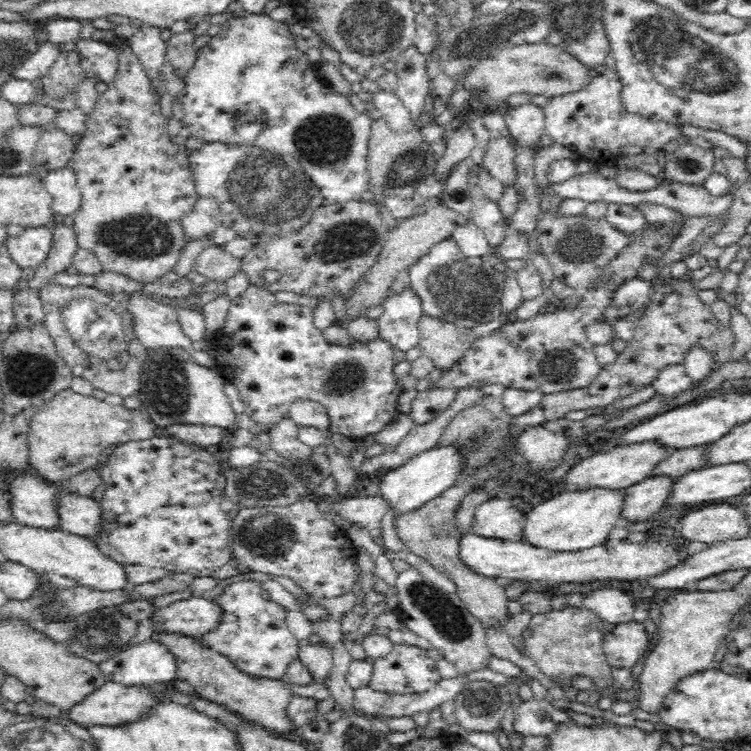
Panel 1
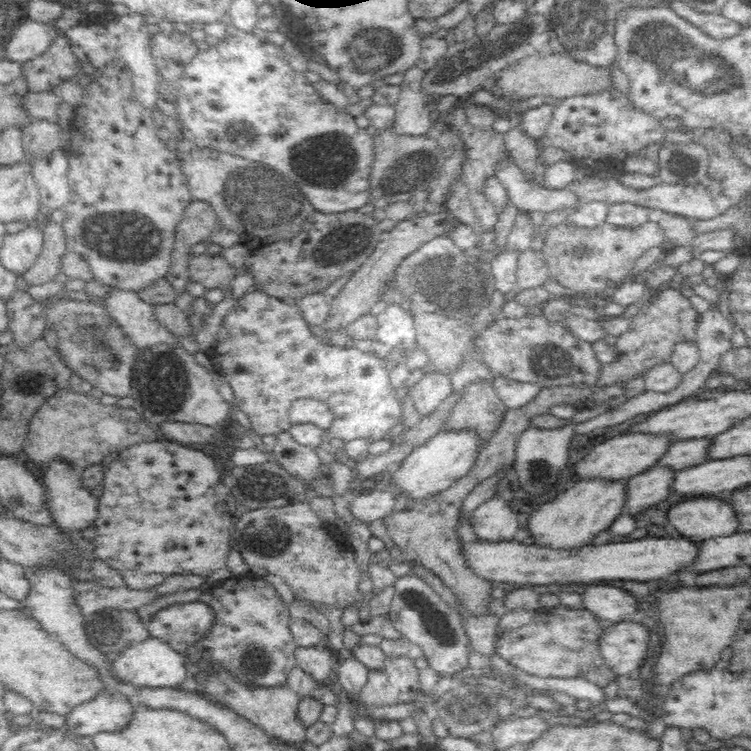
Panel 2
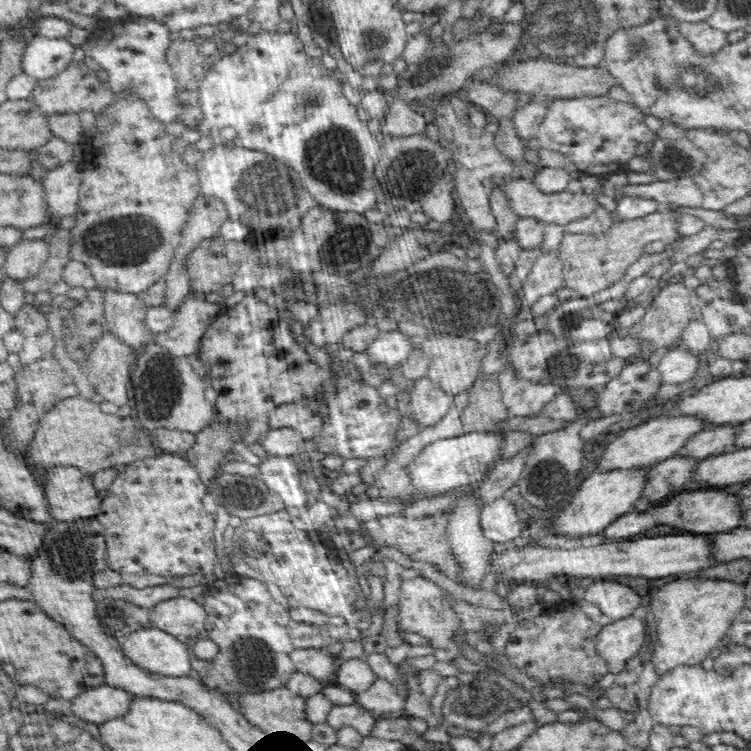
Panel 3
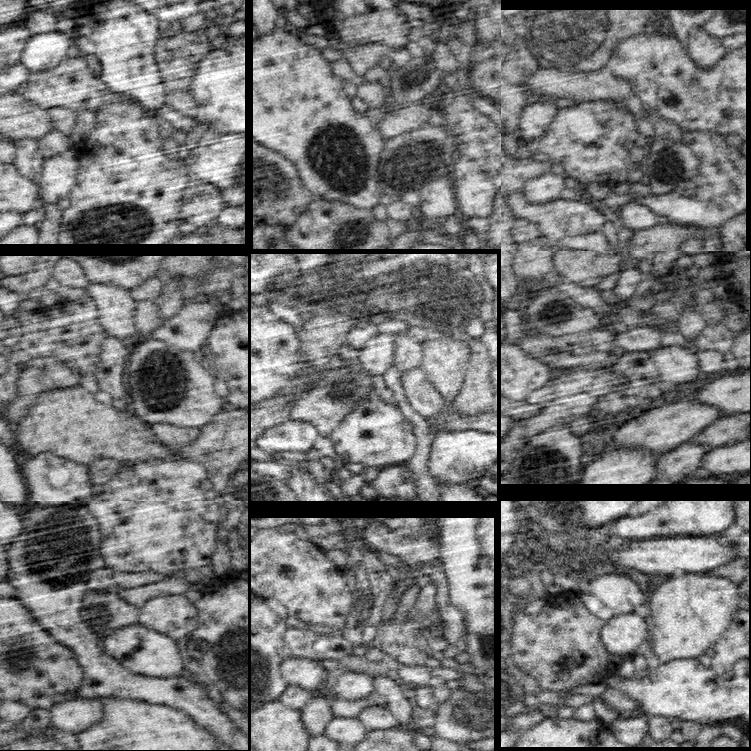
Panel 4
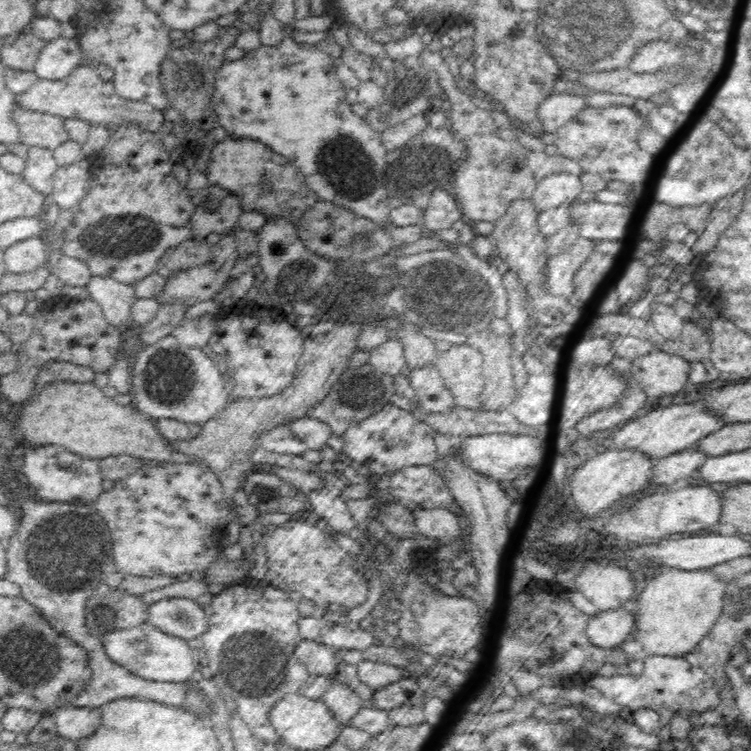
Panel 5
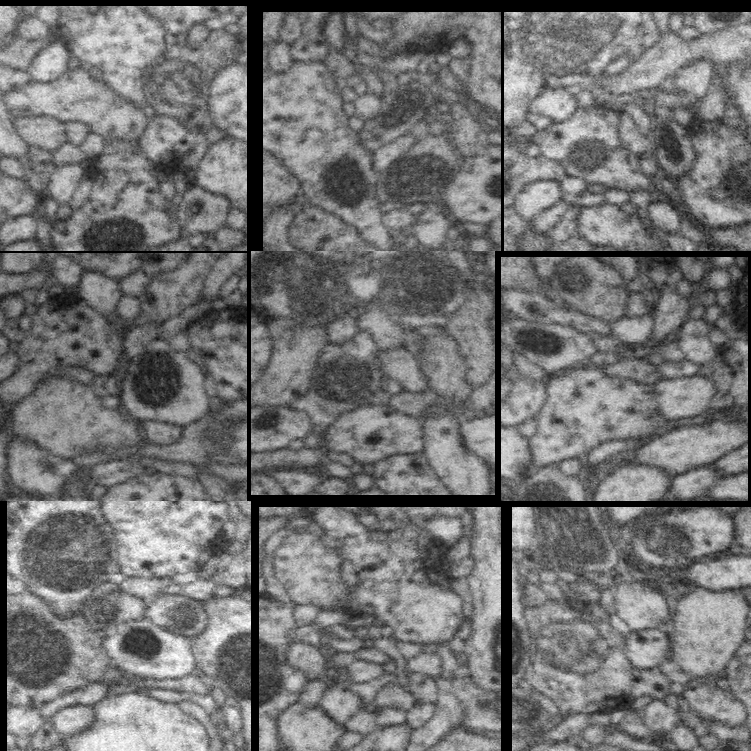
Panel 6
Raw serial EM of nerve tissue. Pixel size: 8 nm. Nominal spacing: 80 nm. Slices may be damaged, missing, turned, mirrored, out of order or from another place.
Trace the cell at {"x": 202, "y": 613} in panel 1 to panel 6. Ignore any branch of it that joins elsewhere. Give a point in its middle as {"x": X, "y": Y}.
{"x": 184, "y": 616}

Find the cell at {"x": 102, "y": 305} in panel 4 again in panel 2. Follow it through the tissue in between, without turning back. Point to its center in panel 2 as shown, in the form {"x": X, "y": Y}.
{"x": 136, "y": 319}

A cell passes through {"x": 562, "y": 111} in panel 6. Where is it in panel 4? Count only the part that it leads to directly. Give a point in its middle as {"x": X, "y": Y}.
{"x": 535, "y": 119}

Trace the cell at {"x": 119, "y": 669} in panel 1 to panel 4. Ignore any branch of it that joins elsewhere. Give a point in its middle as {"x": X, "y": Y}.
{"x": 149, "y": 654}

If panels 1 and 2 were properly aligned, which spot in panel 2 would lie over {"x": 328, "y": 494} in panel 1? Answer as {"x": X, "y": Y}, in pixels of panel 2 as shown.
{"x": 327, "y": 493}

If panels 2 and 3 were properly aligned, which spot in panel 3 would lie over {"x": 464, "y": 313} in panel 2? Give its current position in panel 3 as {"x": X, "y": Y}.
{"x": 478, "y": 329}

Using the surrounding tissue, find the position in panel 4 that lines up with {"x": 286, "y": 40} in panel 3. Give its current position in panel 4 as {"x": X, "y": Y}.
{"x": 279, "y": 31}

